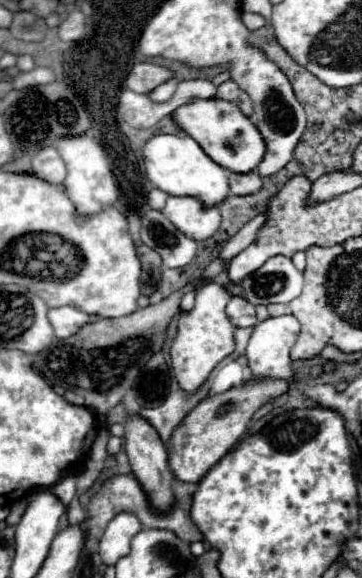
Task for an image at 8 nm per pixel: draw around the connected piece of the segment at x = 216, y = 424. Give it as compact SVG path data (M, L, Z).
M267 379L267 381L249 381L241 387L229 389L215 397L201 401L191 409L185 419L175 427L169 437L169 469L183 483L197 483L233 445L245 435L247 423L253 413L273 397L289 389L287 381Z

